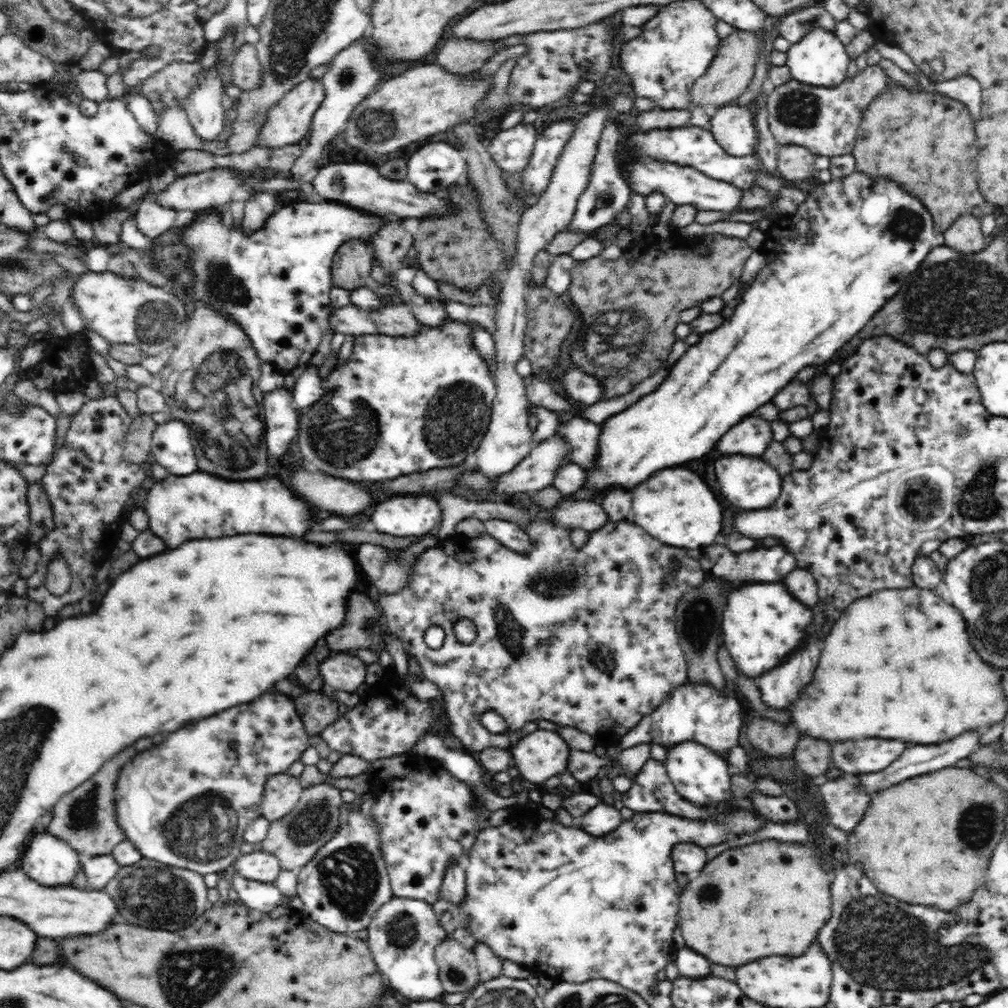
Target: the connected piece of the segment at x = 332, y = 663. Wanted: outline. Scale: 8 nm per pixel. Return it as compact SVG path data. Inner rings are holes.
M338 652L319 664L319 672L328 689L356 693L366 680L366 666L357 655Z

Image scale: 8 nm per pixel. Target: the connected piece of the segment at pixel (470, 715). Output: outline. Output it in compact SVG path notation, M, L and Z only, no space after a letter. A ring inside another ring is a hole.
M530 506L524 511L528 513L528 522L518 525L526 531L526 535L532 541L530 550L524 551L525 554L504 546L496 539L478 540L478 542L474 540L474 550L480 556L470 556L470 552L472 552L470 548L458 548L454 552L454 560L448 558L448 564L438 564L438 548L428 548L423 552L422 558L415 562L413 573L409 578L409 585L394 593L394 596L382 596L377 604L382 608L382 614L388 621L389 632L401 641L406 653L414 655L416 667L425 680L433 682L440 690L445 712L450 720L452 734L460 739L463 747L470 754L480 754L490 747L504 750L510 748L510 741L508 741L506 733L492 734L482 724L481 714L488 711L502 715L502 718L508 723L509 730L520 730L526 723L532 721L549 720L556 725L572 726L572 728L585 732L591 737L596 734L608 734L610 738L615 738L618 742L642 718L661 705L676 687L687 682L687 664L679 642L675 614L679 600L690 589L701 585L702 576L706 571L698 560L688 556L685 548L663 544L662 541L652 538L651 534L646 534L646 530L642 530L642 527L635 522L608 521L600 530L596 531L588 545L577 548L572 544L571 531L551 520L548 511L542 511L542 508L537 506ZM460 618L469 618L477 628L477 637L472 644L460 644L458 639L454 637L452 628L454 622ZM429 626L443 628L446 636L441 648L430 649L423 642L424 633Z

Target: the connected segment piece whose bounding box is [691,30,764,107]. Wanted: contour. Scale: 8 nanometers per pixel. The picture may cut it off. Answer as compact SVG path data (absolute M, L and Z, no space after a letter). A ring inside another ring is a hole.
M734 30L721 42L714 60L708 70L696 80L692 86L691 102L698 104L714 104L720 107L735 102L747 90L754 78L756 62L762 52L764 42L748 31Z

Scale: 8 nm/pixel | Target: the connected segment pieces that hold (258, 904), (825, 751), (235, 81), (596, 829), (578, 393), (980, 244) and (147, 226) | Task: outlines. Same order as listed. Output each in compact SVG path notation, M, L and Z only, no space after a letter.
M238 872L233 876L232 886L240 901L246 907L258 911L272 911L279 905L291 908L289 902L292 898L284 896L273 883L258 882L240 877Z
M822 738L816 740L820 742L796 742L792 758L803 773L820 778L830 767L831 752L828 742L824 742Z
M244 43L232 54L230 75L232 86L240 91L248 91L256 87L261 80L259 76L259 60L255 45Z
M604 802L591 808L578 821L580 826L582 826L582 830L594 836L610 834L611 831L622 826L624 822L620 811L613 807L613 805L607 805Z
M580 368L571 369L562 376L562 386L570 396L587 405L596 404L605 398L602 382Z
M970 214L959 215L943 236L945 245L960 253L977 253L985 249L988 240L980 230L980 221Z
M142 201L135 212L137 228L150 238L159 237L170 229L179 228L191 218L192 212L174 210L167 206L154 204L154 201Z

